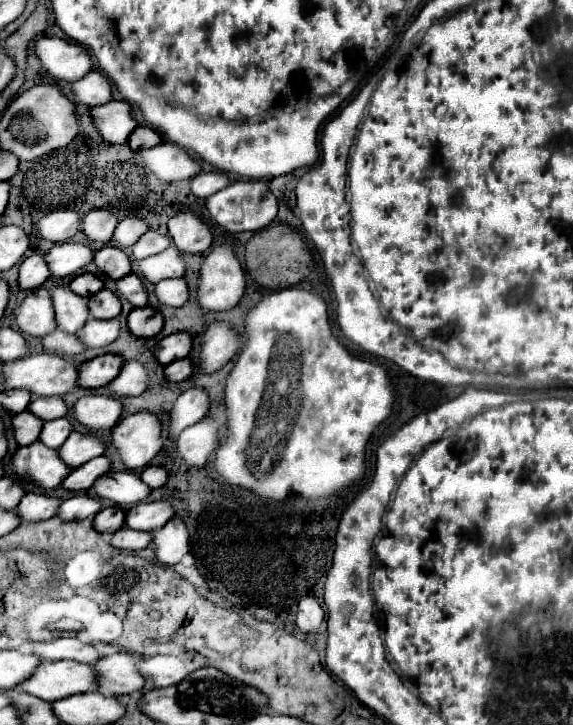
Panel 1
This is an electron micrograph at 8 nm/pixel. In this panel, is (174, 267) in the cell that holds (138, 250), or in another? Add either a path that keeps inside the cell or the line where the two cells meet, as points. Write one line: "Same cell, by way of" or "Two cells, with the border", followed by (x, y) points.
Two cells, with the border (137, 261), (157, 255), (157, 253), (168, 249), (172, 244)

